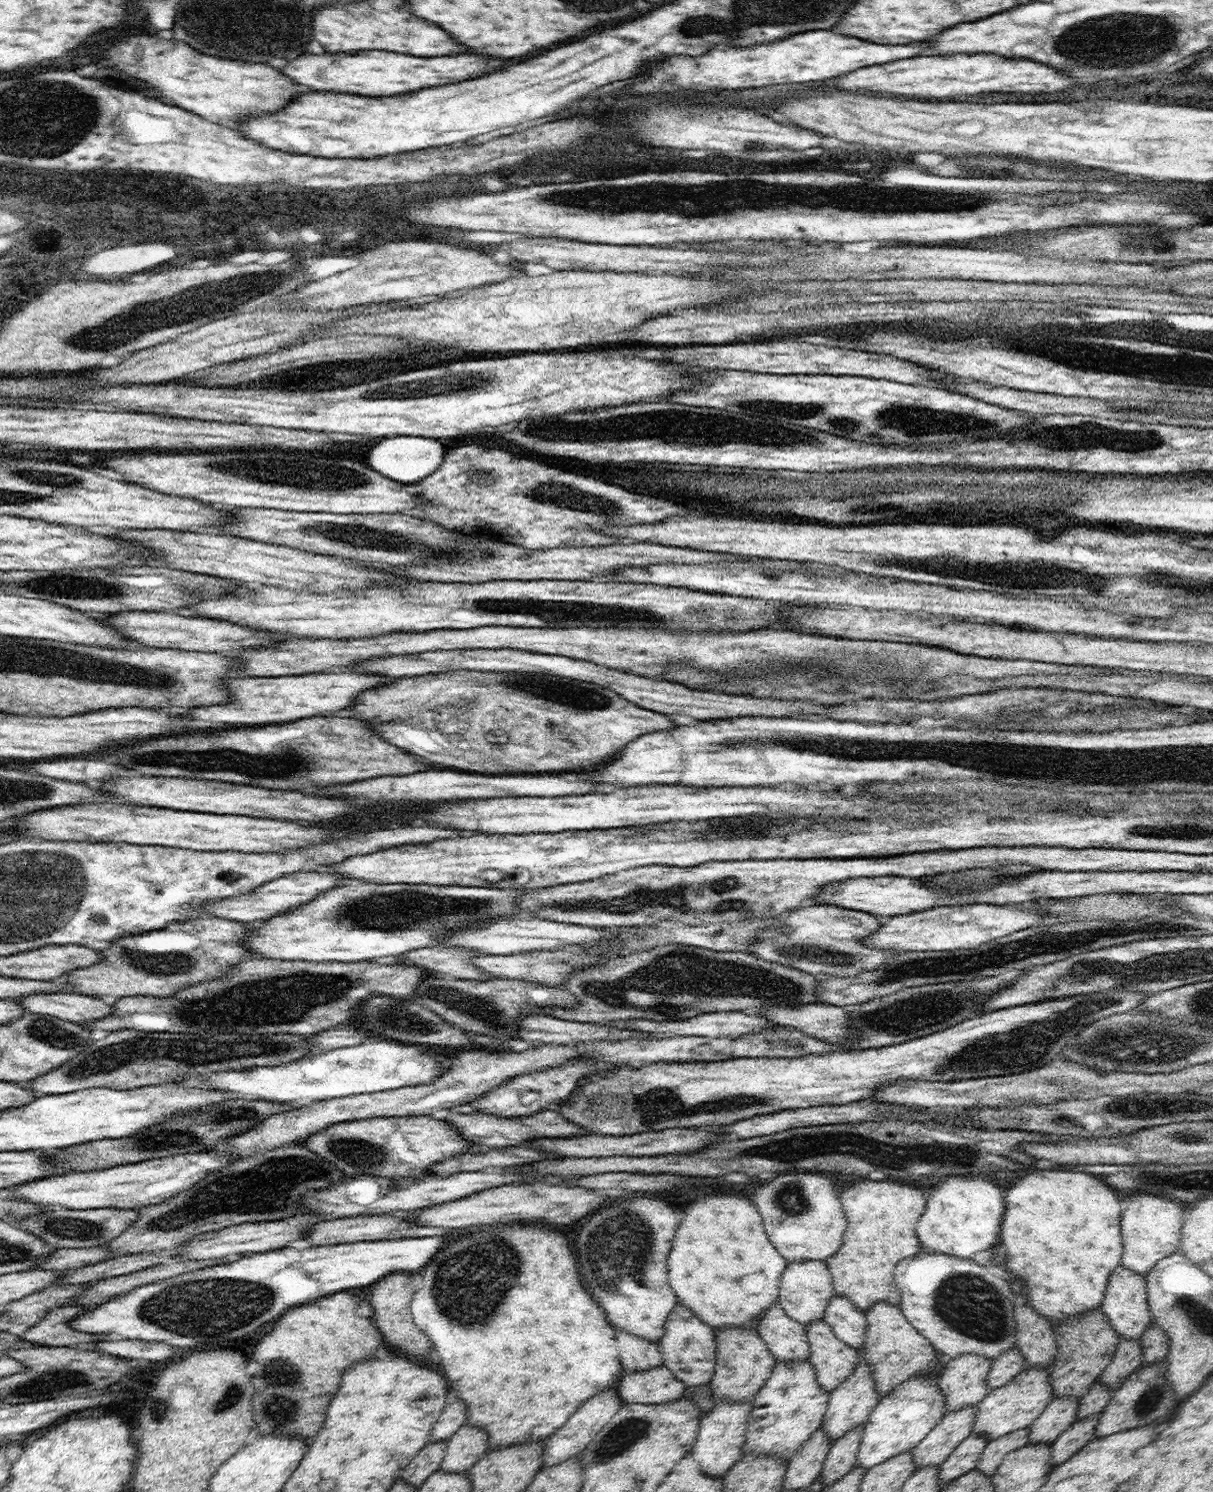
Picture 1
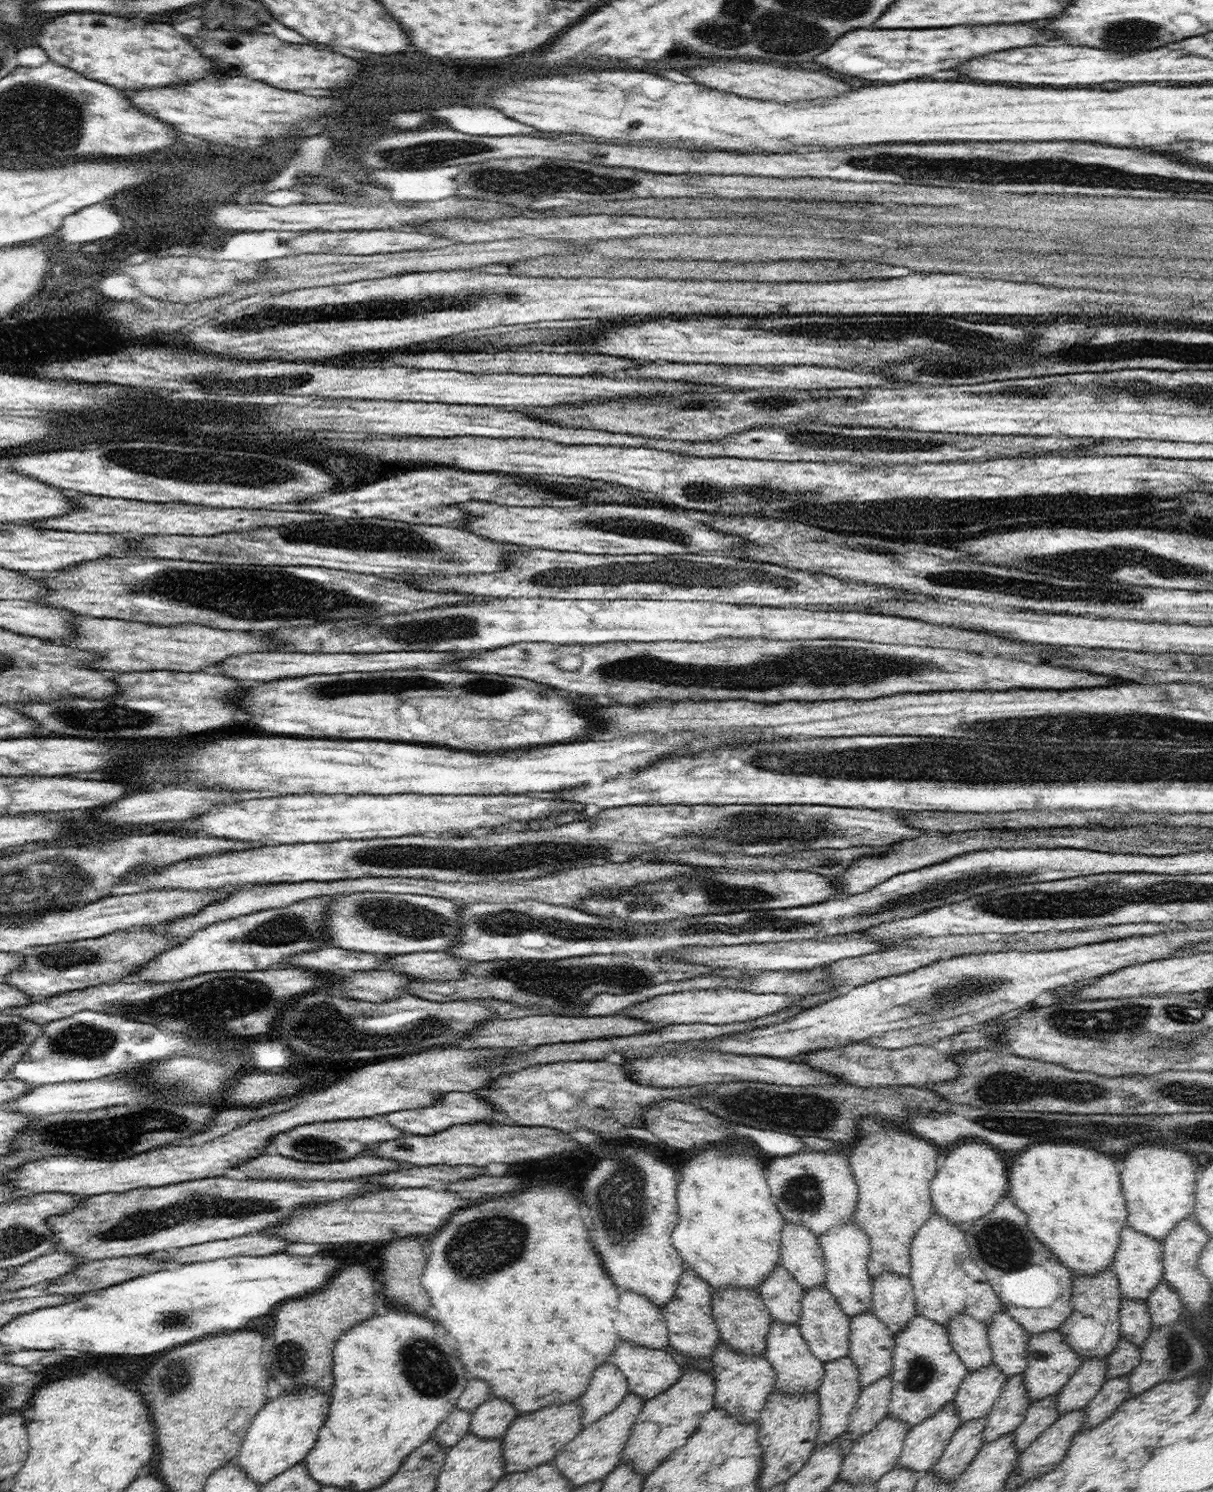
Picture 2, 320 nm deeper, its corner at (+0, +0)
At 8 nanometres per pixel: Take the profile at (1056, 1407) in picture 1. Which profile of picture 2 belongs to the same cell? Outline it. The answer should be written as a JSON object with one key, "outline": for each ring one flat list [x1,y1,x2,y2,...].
{"outline":[[1106,1357,1082,1359,1080,1368,1057,1394,1059,1416,1084,1408,1098,1394,1107,1380,1108,1365]]}

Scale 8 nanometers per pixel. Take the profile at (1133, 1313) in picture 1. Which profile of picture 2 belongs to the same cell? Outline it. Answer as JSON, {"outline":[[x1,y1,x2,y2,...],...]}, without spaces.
{"outline":[[1127,1222,1122,1227,1120,1238,1112,1268,1117,1274,1121,1294,1124,1299,1146,1301,1150,1292,1163,1279,1163,1243,1135,1231]]}

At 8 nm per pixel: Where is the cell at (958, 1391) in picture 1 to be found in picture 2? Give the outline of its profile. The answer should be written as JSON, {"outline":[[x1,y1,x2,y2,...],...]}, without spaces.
{"outline":[[956,1315,950,1319,947,1333,951,1347,969,1372,993,1363,988,1327,970,1315]]}

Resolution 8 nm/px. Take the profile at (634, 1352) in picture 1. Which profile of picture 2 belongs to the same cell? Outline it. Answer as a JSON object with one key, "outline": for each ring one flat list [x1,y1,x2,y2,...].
{"outline":[[634,1291,624,1292,620,1296,618,1318,616,1318,616,1332,620,1334,619,1341,628,1341,641,1347,664,1349,669,1344,669,1338,666,1328,667,1320,663,1313,663,1309,654,1304,652,1300,646,1300,644,1295]]}

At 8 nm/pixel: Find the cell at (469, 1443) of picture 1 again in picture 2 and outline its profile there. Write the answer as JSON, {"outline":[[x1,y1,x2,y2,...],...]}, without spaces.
{"outline":[[487,1400,475,1408,469,1433,483,1439,500,1438,517,1416,518,1411,508,1400]]}

